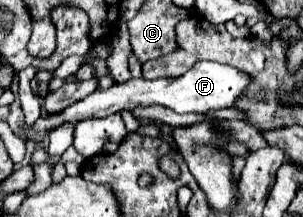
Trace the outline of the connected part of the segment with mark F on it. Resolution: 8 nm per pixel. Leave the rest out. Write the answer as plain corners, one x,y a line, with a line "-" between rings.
200,61
188,73
184,73
182,77
176,77
176,79
154,79
154,81
130,79
130,81
120,83
120,85
114,83
110,89
94,91
86,99
78,101
76,105
70,105
68,109
64,109
60,113
40,117
34,125
24,123
18,137
24,141
30,141
30,143
42,143
46,133
54,131
56,127
60,127
64,123
78,123
78,121
86,121
86,119
104,119
104,117
110,117
114,113
130,111
136,107
148,107
148,105
162,105
162,107
168,107
176,113
206,113
210,109
234,107
240,93
246,91
250,81
252,79
246,73
240,73
238,69
234,69
230,65

